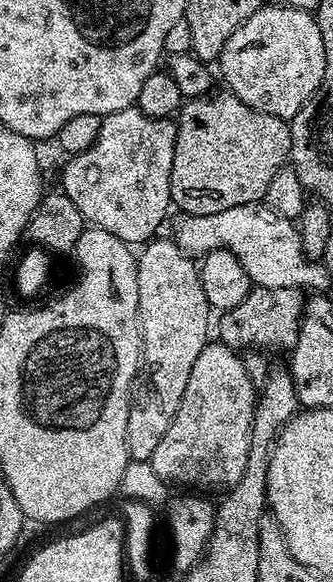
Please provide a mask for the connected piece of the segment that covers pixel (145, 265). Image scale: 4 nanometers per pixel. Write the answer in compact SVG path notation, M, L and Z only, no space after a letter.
M153 239L147 242L139 250L136 263L142 364L132 386L132 400L128 402L128 418L126 419L128 456L133 461L150 461L151 456L154 455L158 443L161 442L170 425L174 423L194 363L197 362L204 345L210 341L210 325L208 329L210 306L206 294L202 291L202 279L197 262L184 253L174 240L160 240Z

